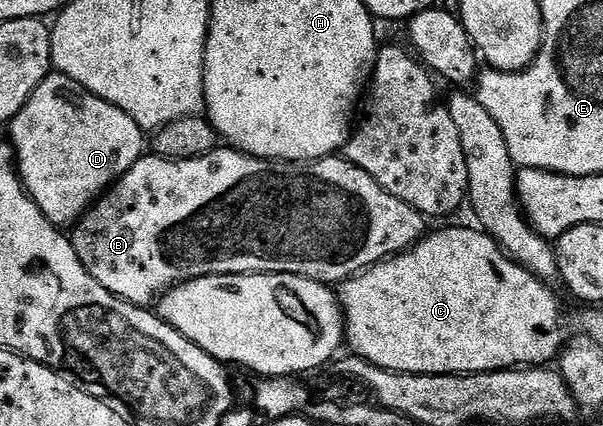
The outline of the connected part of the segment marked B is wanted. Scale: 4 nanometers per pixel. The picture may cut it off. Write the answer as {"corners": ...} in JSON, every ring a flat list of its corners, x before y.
{"corners":[[218,146,207,155,190,160,167,160,156,154,142,155,141,160,135,162,135,166,131,166,131,170,127,170,127,174,123,174,121,179,112,185,77,221,72,229,71,239,75,254,79,254,79,262,83,262,87,274,91,274,95,282,99,282,99,286,111,290,111,294,126,300,128,304,149,306,152,305,153,299,156,301,158,297,176,288,177,285,187,280,195,280,200,276,226,276,227,274,242,276,248,272,286,272,296,276,306,276,321,284,340,286,346,280,356,276,358,272,365,271,386,257,408,252,418,240,422,239,426,231,425,224,427,224,426,217,420,212,407,206,407,202,387,194,387,190,383,190,383,186,379,186,379,182,375,182,375,178,371,178,367,170,355,166,340,155,324,156,322,160,260,160,259,157,239,152,232,146]]}

